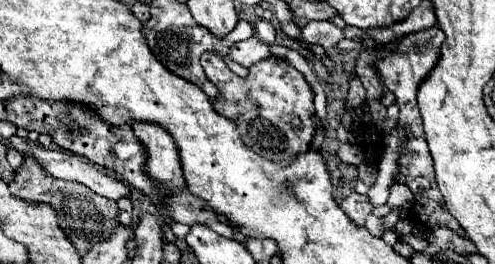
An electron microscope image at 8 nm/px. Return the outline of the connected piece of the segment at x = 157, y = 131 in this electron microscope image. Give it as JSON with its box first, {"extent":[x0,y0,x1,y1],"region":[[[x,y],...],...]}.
{"extent":[131,121,185,189],"region":[[[135,121],[131,127],[135,137],[147,147],[147,173],[167,187],[181,189],[185,179],[179,151],[175,147],[175,139],[171,139],[171,133],[157,123],[147,121]]]}

